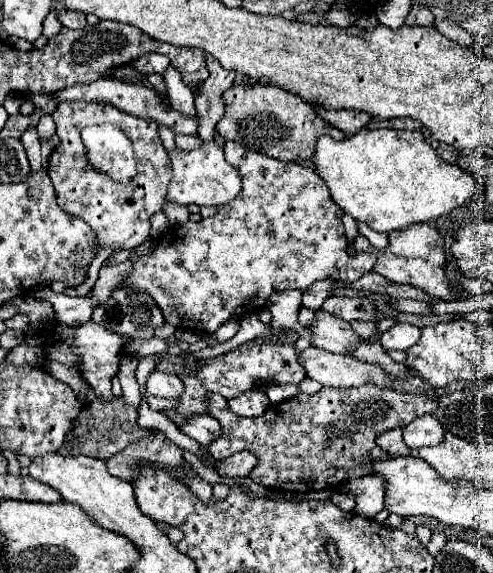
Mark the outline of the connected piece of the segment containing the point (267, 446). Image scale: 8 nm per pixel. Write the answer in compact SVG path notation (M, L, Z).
M363 385L363 387L349 387L349 389L335 389L335 387L321 387L321 391L307 395L299 393L297 397L271 405L263 415L259 417L241 417L235 415L225 397L219 397L215 393L205 395L207 403L207 415L215 417L221 423L221 435L207 447L209 455L215 461L221 461L229 455L235 455L239 451L251 451L257 457L257 465L249 473L249 477L263 485L265 489L279 489L287 493L309 493L319 489L333 489L343 485L343 481L353 477L363 477L371 473L371 461L387 459L389 453L379 449L375 445L375 439L393 429L393 427L405 427L411 419L419 415L433 415L437 409L437 401L423 395L407 395L399 393L395 389L377 387L377 385Z

